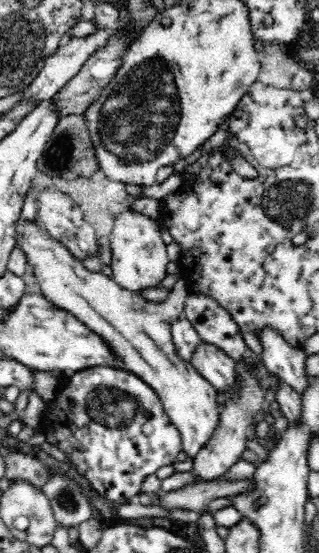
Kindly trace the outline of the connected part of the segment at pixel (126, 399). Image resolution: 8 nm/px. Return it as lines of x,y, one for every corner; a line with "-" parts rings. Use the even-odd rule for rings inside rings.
94,366
70,373
67,386
61,388
51,402
46,403
46,410
60,417
60,429
47,431
41,428
45,433
45,441
61,448
70,465
116,508
138,496
146,477
156,474
161,467
174,464
178,453
183,451
180,432
164,411
154,389
148,387
140,377
120,367

